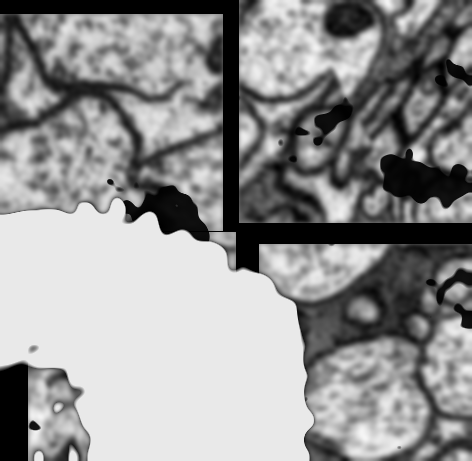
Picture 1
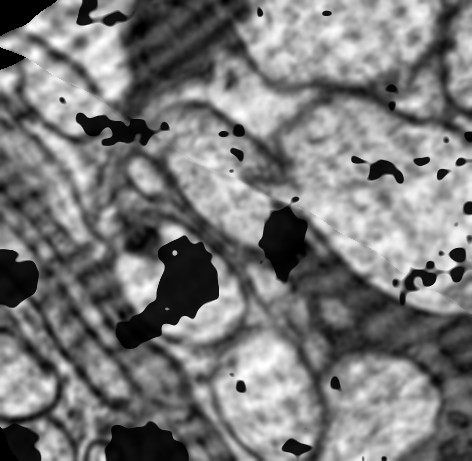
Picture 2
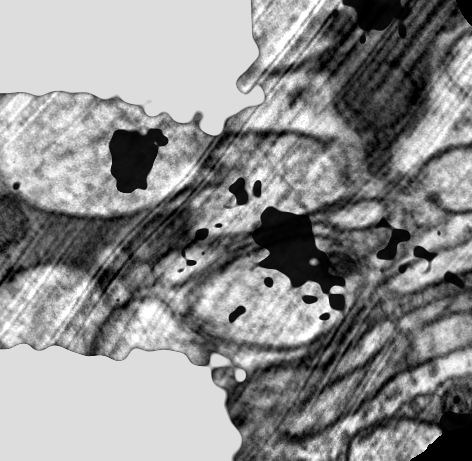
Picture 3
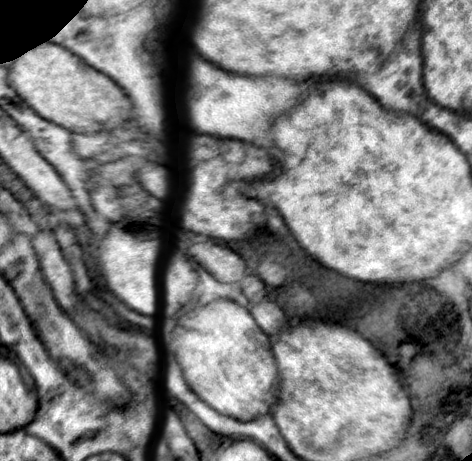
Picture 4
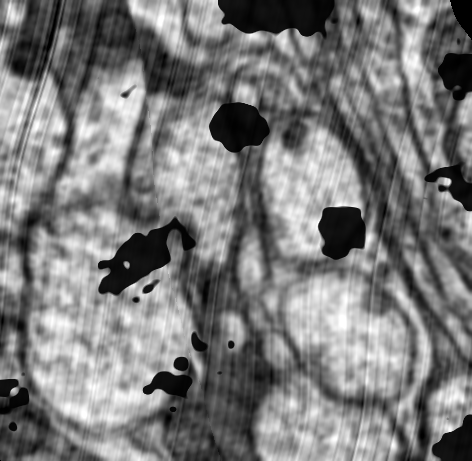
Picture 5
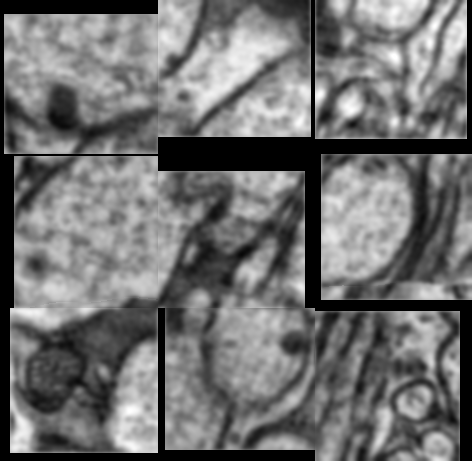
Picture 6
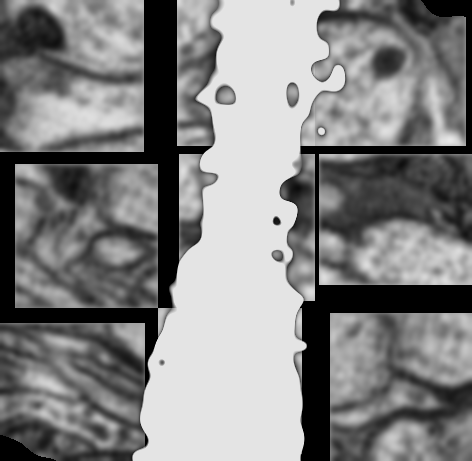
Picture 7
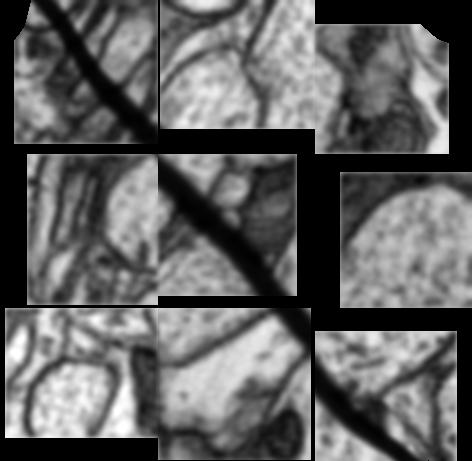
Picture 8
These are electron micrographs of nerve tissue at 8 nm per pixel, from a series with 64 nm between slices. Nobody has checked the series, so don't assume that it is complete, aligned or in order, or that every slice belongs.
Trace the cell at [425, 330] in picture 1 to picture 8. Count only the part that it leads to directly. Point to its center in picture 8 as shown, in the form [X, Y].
[231, 194]

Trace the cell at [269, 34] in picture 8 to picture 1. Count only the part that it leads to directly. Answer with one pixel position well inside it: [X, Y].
[355, 393]

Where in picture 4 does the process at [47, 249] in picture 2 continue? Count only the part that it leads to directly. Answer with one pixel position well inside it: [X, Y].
[14, 211]

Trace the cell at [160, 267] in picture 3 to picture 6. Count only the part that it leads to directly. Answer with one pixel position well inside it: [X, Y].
[248, 277]

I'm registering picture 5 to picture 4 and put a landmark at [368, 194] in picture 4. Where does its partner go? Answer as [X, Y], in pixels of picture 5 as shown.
[114, 326]

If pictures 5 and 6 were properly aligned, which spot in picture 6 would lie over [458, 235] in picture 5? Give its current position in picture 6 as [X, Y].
[389, 349]

